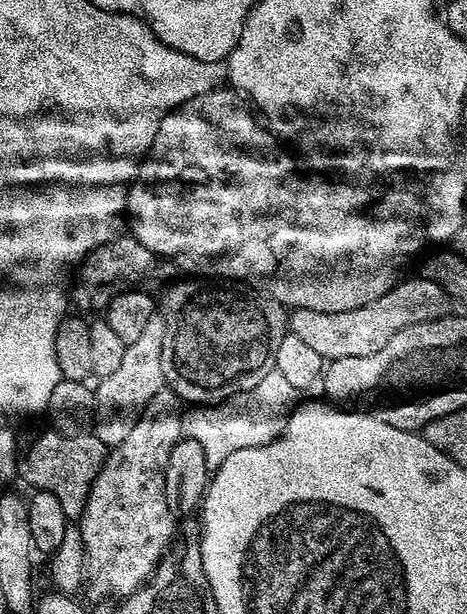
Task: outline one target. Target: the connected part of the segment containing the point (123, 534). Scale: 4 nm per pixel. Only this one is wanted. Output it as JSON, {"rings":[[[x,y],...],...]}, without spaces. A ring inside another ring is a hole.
{"rings":[[[167,387],[160,389],[158,395],[150,399],[130,435],[126,435],[126,439],[122,439],[122,443],[115,446],[106,457],[104,466],[92,483],[84,516],[78,521],[88,557],[94,557],[102,571],[112,572],[110,581],[116,581],[118,587],[126,591],[126,597],[136,592],[151,577],[178,537],[177,514],[172,512],[170,503],[166,503],[166,463],[172,448],[182,440],[184,422],[181,410],[176,410],[181,405],[180,398]]]}

